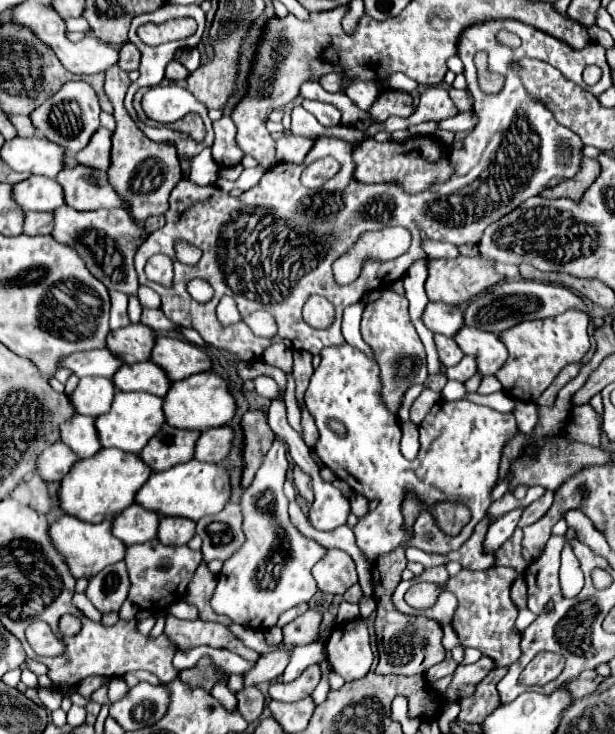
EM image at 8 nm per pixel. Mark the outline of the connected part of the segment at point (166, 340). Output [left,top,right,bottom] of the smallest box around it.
[149,337,211,381]

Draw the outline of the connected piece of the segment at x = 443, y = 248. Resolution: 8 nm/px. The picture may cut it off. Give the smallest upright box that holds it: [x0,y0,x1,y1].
[422,237,459,259]

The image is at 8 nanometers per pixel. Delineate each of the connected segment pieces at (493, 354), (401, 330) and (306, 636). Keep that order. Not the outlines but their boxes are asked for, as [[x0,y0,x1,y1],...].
[[453,325,507,375],[361,287,427,417],[283,609,321,645]]

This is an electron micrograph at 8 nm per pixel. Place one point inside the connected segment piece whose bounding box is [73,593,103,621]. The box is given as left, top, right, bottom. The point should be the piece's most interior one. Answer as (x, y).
(80, 601)

